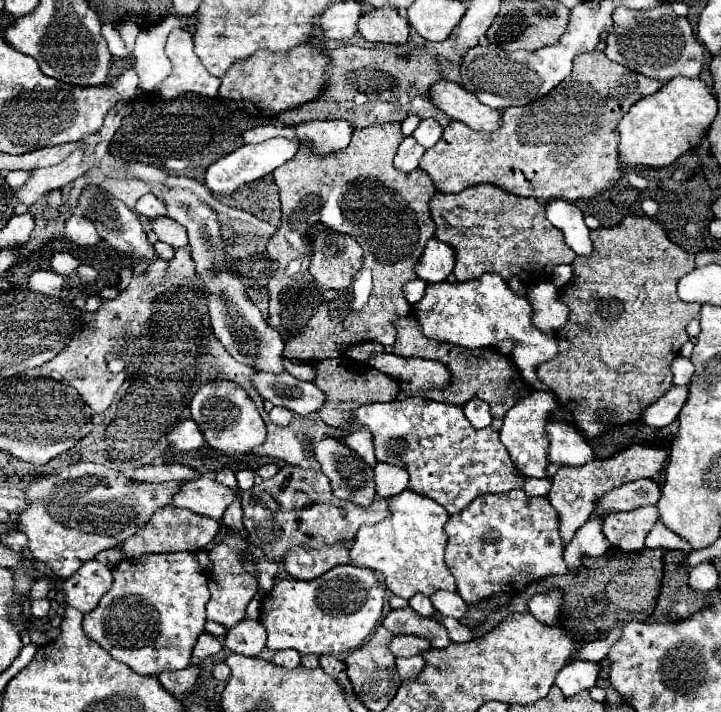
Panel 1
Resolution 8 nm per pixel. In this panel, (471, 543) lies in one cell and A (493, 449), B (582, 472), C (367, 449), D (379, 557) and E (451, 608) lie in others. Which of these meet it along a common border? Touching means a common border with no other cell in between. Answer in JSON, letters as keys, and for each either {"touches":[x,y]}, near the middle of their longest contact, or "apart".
{"A":{"touches":[484,494]},"B":{"touches":[558,519]},"C":"apart","D":{"touches":[444,555]},"E":{"touches":[462,598]}}

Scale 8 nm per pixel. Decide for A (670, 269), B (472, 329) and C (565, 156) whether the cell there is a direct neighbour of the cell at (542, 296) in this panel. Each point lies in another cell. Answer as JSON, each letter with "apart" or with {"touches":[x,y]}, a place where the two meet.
{"A":{"touches":[567,313]},"B":{"touches":[532,317]},"C":"apart"}

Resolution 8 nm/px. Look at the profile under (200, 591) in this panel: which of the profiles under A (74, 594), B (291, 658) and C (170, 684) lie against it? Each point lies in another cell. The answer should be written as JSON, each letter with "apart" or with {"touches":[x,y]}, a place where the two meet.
{"A":{"touches":[104,594]},"B":"apart","C":{"touches":[175,670]}}

